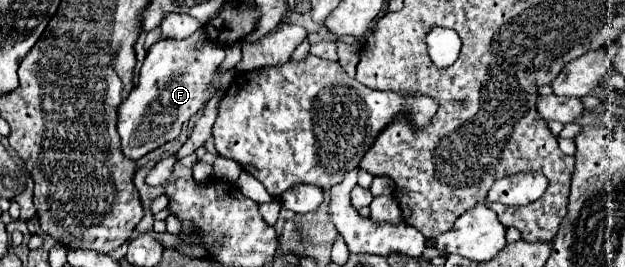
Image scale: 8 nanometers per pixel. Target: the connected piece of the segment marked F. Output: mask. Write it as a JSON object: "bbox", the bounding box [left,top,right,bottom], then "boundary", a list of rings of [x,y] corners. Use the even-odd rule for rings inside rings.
{"bbox":[118,26,234,158],"boundary":[[[200,26],[192,36],[182,38],[182,40],[172,40],[172,38],[160,38],[158,42],[154,42],[146,54],[146,60],[142,64],[140,70],[140,80],[134,86],[134,90],[130,92],[130,96],[122,102],[122,108],[118,108],[118,134],[122,138],[122,152],[128,158],[142,158],[148,152],[156,150],[158,146],[172,142],[178,138],[182,124],[196,114],[204,102],[208,102],[218,90],[230,86],[234,72],[226,72],[222,76],[216,74],[216,68],[222,64],[224,60],[224,46],[212,42],[208,38],[208,32],[204,26]]]}

